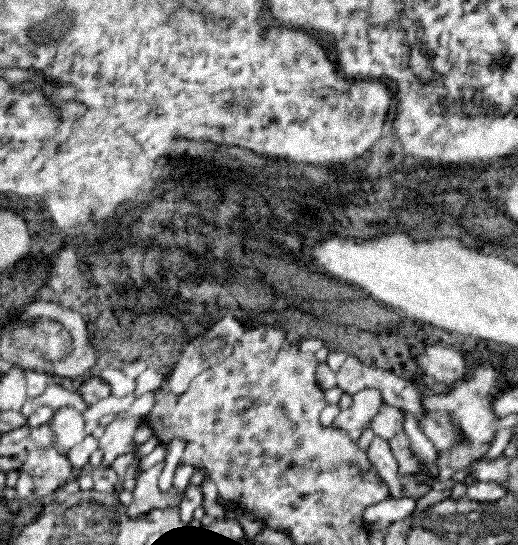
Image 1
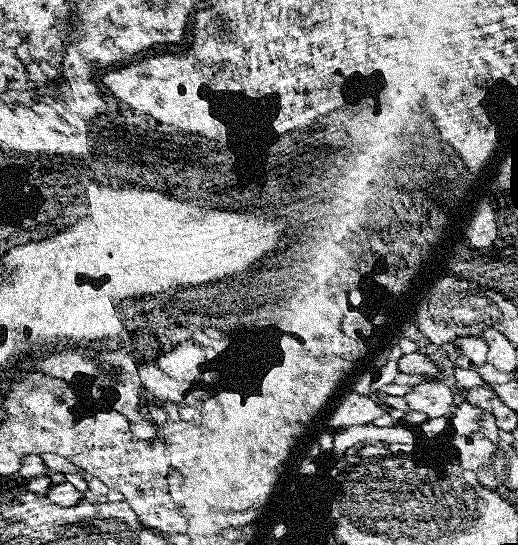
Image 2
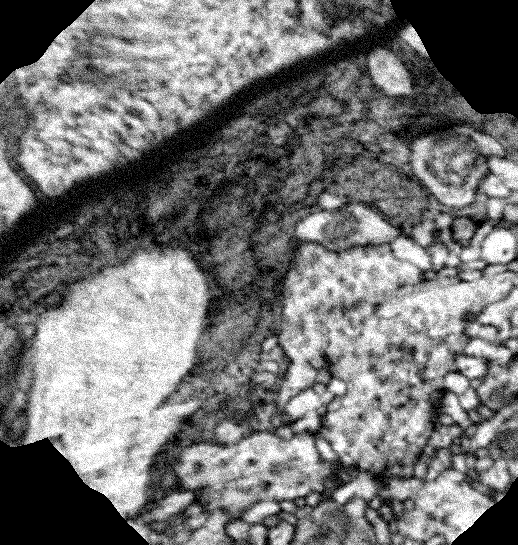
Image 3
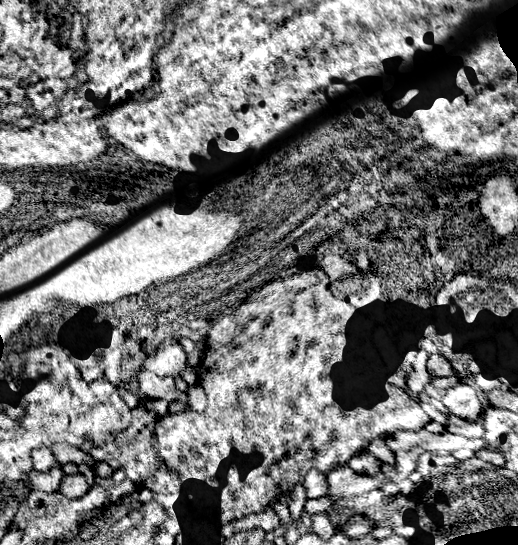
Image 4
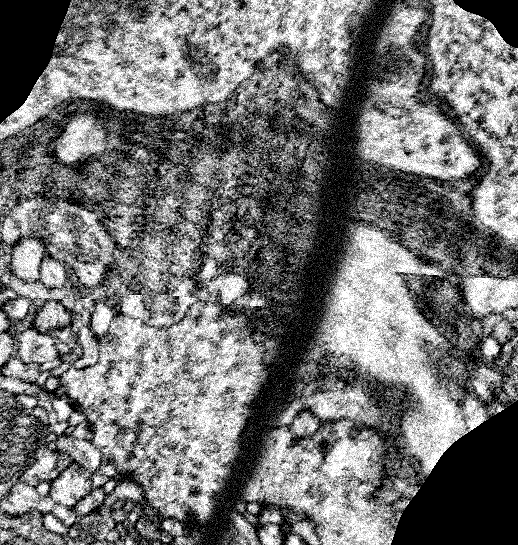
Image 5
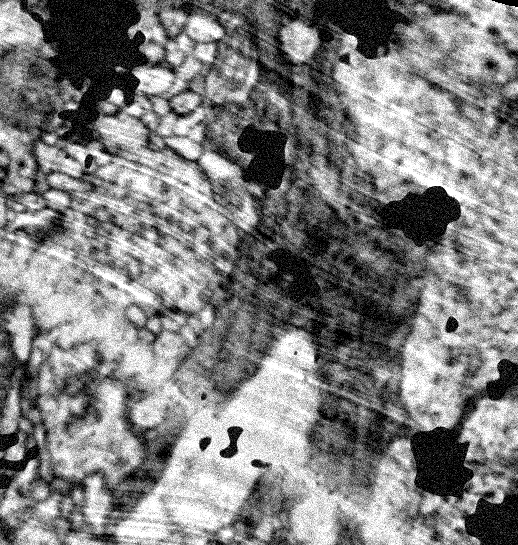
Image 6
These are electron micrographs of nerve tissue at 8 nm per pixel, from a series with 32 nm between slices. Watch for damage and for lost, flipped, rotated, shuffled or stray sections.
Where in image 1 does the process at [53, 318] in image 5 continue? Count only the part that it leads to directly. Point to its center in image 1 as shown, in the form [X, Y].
[94, 391]

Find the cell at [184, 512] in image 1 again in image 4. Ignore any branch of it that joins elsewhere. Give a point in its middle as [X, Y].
[314, 507]

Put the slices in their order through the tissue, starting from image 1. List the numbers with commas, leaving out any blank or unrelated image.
1, 6, 3, 4, 2, 5

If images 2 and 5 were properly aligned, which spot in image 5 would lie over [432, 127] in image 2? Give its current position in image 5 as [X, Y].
[239, 100]

